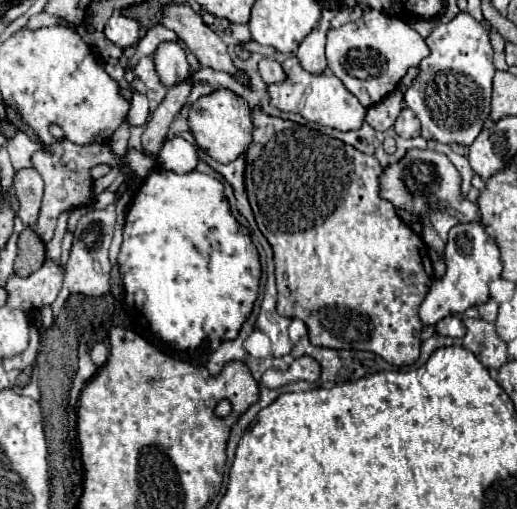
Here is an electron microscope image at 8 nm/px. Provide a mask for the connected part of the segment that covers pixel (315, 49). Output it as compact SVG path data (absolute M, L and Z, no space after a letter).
M314 29L300 43L300 47L296 51L296 57L308 73L324 73L326 71L324 45L326 45L326 31L322 31L322 29Z

